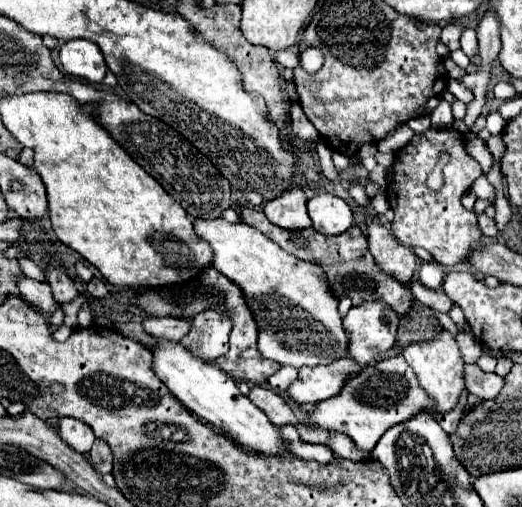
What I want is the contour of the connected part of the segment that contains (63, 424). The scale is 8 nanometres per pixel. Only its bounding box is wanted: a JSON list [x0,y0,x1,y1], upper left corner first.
[58,417,96,453]

